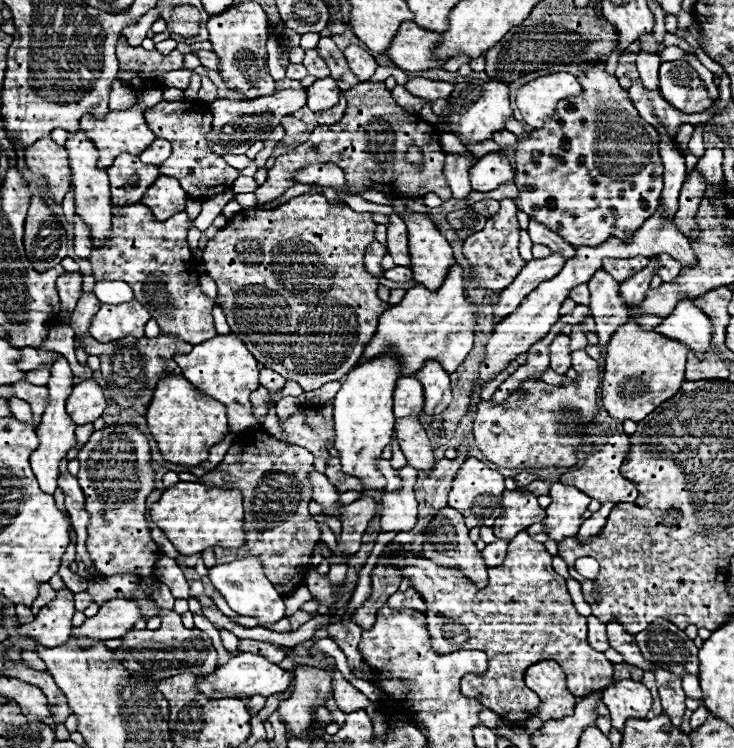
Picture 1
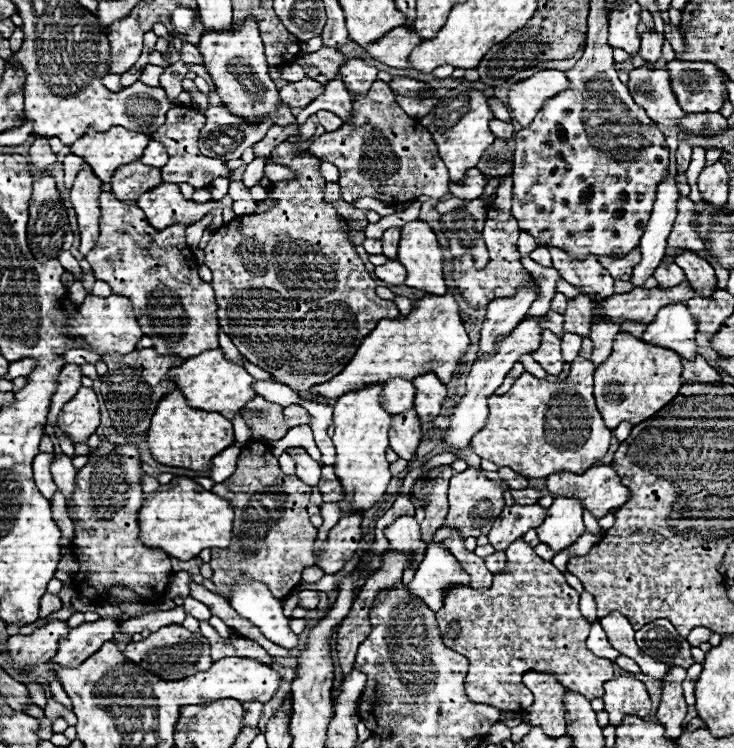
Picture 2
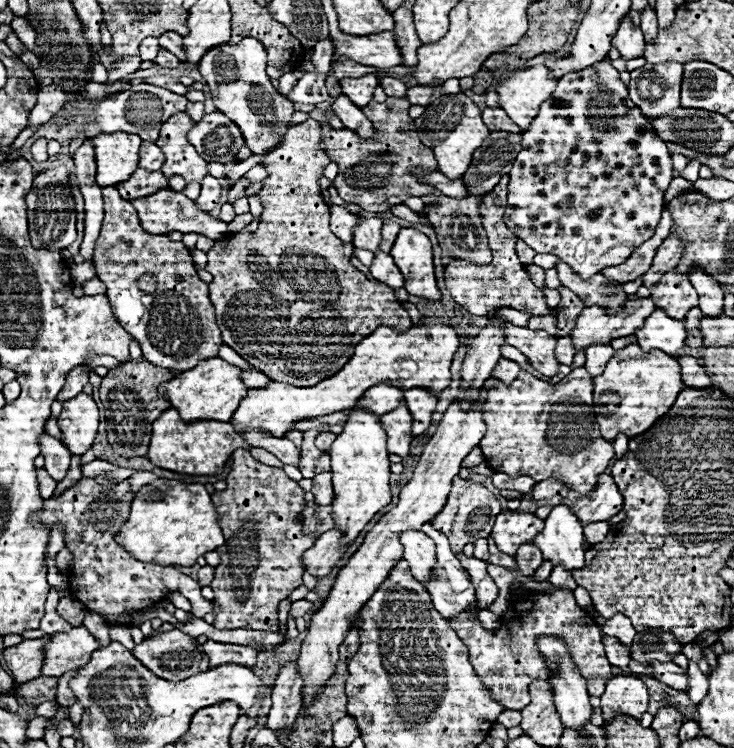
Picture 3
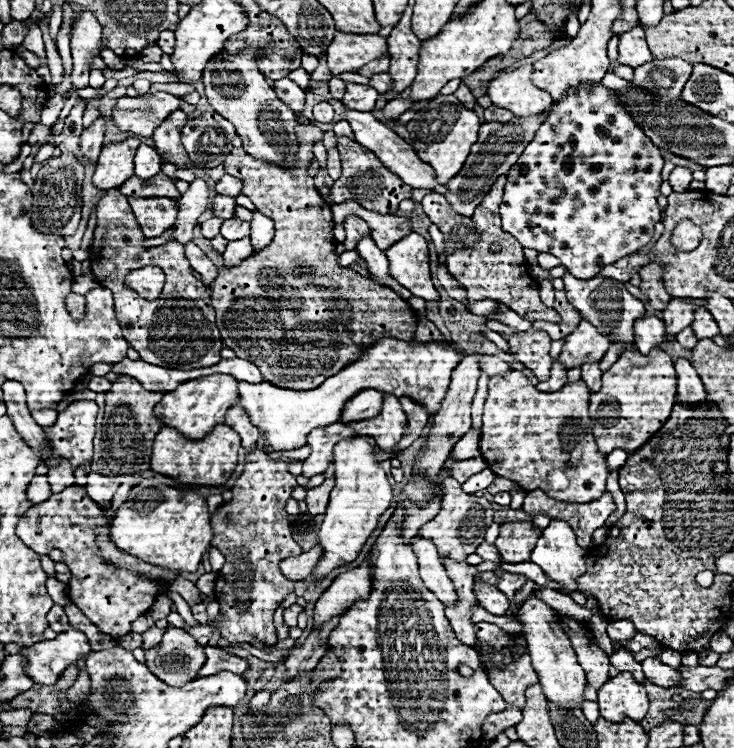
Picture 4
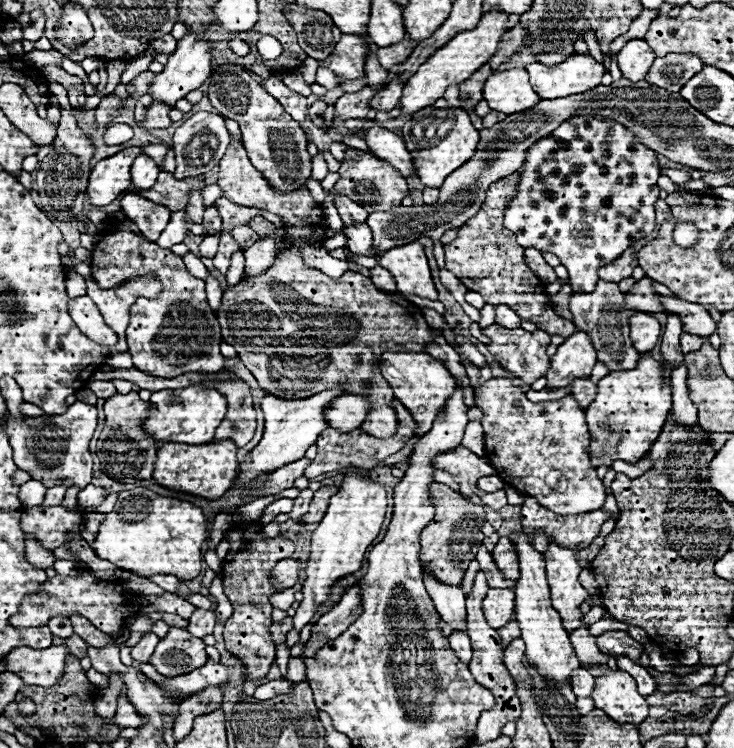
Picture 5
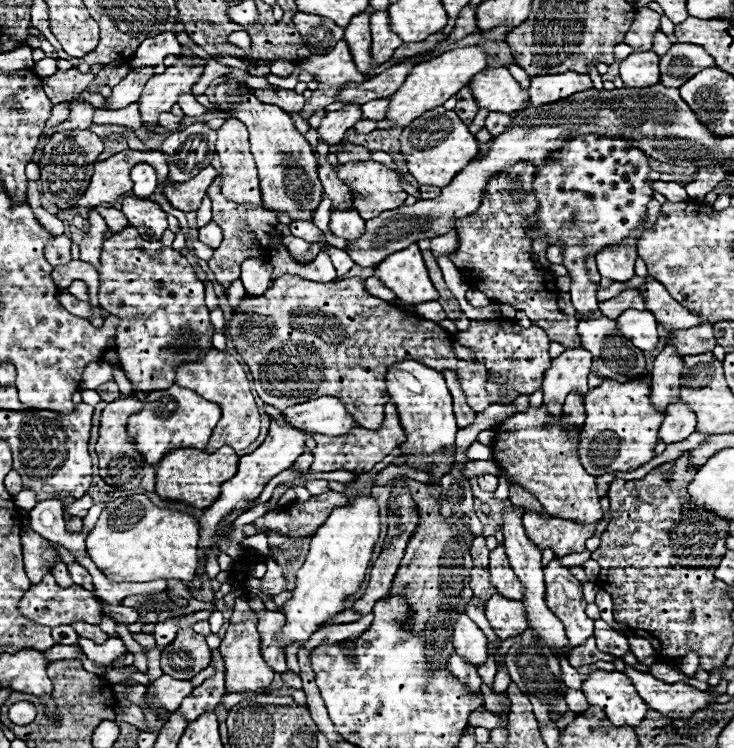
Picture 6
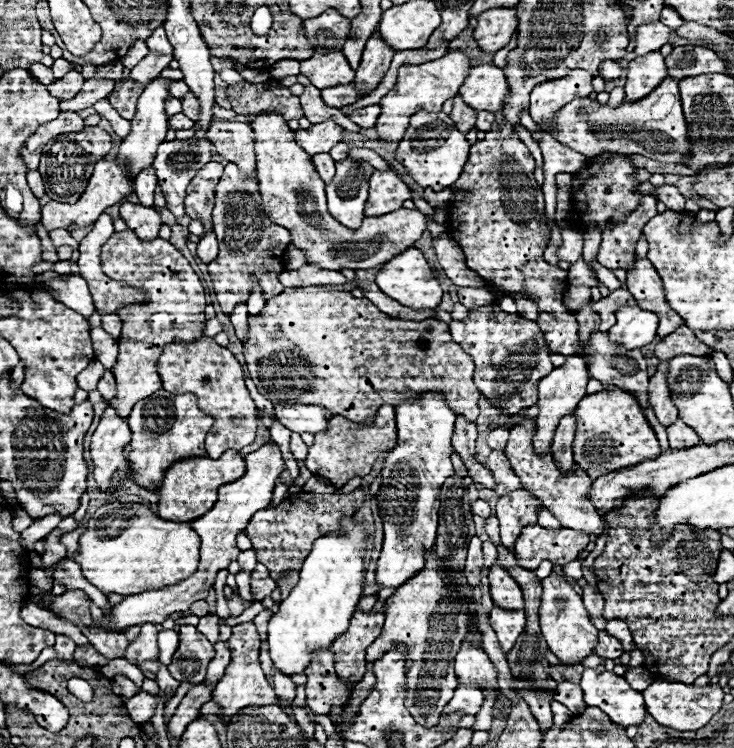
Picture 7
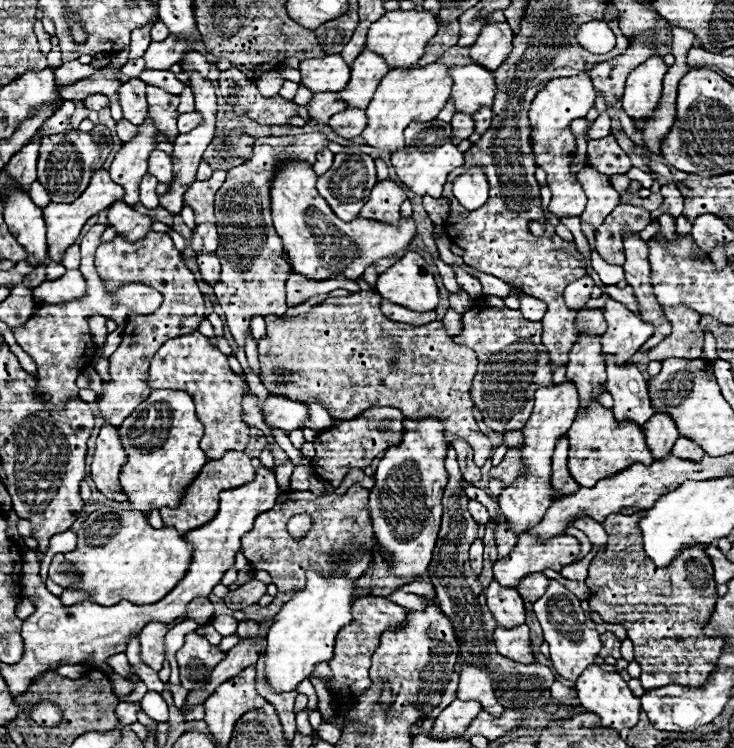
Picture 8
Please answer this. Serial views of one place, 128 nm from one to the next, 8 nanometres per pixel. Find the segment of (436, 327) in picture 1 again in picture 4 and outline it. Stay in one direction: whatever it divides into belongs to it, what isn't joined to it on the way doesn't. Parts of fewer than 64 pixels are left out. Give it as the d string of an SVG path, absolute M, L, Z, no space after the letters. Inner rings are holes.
M384 336L376 344L368 346L358 360L342 368L336 376L324 380L314 390L298 392L274 386L270 382L240 382L240 404L250 422L260 428L262 446L270 446L276 452L294 450L306 444L306 436L312 432L312 428L338 422L344 404L364 388L380 388L382 392L394 396L412 396L412 400L420 400L420 404L434 414L448 392L450 374L458 362L460 356L450 342L404 342Z

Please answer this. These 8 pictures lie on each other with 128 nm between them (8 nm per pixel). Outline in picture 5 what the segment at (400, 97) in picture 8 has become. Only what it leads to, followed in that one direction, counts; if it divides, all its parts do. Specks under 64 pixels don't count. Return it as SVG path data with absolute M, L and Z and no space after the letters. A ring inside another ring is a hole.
M490 10L486 14L482 14L480 22L476 24L476 28L472 30L464 30L458 32L450 42L446 42L440 50L436 50L420 68L414 76L410 76L410 80L404 86L404 94L400 98L400 108L404 114L414 114L426 106L432 106L438 98L444 96L444 90L450 84L460 84L464 82L468 76L472 76L484 62L488 62L496 50L498 50L498 42L500 38L508 32L506 28L508 22L508 14L498 12L498 10Z

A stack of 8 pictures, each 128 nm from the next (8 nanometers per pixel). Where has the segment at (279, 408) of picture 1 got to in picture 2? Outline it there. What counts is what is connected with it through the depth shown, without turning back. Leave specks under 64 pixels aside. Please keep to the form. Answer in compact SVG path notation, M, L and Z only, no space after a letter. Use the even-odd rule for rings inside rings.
M292 404L283 409L283 417L290 427L310 425L310 414L298 404Z

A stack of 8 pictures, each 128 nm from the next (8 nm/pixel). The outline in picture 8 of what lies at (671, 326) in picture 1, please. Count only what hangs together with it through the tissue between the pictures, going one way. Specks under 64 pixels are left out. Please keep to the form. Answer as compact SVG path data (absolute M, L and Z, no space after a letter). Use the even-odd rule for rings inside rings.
M612 298L604 304L604 314L608 330L600 338L602 354L612 354L618 362L628 362L632 354L638 352L638 348L654 334L652 324L644 322L638 314Z

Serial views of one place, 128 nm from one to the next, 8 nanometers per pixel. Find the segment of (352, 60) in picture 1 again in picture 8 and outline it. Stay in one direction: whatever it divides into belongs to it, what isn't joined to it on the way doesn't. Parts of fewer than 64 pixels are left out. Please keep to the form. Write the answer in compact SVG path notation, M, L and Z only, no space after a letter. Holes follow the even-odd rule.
M310 132L310 134L298 134L298 136L282 136L282 138L258 138L254 144L254 156L228 170L226 182L216 194L214 202L214 214L216 214L216 224L218 224L218 236L220 236L220 246L218 246L218 258L222 264L220 270L220 280L214 284L214 294L224 310L226 324L238 342L240 352L236 358L240 360L245 371L247 384L252 393L258 398L260 407L269 395L259 377L252 372L248 365L247 357L244 356L244 334L250 326L250 318L254 314L268 316L276 314L282 316L286 312L286 292L284 284L290 274L290 264L282 258L282 240L276 234L272 226L272 216L270 216L270 200L268 200L268 176L272 176L272 168L276 166L276 160L284 160L284 152L290 156L300 156L302 160L308 160L314 164L316 154L324 148L328 148L328 138L322 132Z

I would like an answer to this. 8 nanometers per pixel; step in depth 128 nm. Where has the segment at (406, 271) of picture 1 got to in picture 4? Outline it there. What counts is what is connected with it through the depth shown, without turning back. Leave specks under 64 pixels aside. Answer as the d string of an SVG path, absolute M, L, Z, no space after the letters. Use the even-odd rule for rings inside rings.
M370 236L362 238L362 240L358 242L356 250L358 250L360 256L366 260L366 266L368 266L368 270L370 270L370 274L372 274L374 280L378 280L380 284L396 290L398 296L402 296L404 300L408 300L408 298L412 296L404 286L400 286L400 284L390 276L386 254L384 254L384 250L380 250L380 248L374 244L374 240L372 240Z

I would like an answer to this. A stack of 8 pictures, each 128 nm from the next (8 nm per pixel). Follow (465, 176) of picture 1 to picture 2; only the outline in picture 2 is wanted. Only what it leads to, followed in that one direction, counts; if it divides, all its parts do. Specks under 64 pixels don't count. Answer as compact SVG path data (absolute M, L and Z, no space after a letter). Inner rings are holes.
M460 84L458 88L448 90L440 102L434 106L434 110L430 114L426 114L420 124L424 128L428 128L428 132L432 134L440 158L444 160L448 172L450 172L450 180L452 182L462 182L464 180L464 172L470 166L476 166L482 152L494 142L494 136L488 128L490 120L494 118L490 104L488 104L488 96L482 94L482 90L476 88L466 88L464 84Z

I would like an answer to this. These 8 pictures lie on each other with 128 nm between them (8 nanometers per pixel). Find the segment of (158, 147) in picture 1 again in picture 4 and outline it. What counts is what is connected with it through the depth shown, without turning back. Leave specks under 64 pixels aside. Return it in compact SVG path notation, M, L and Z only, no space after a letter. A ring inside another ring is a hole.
M140 144L134 158L134 166L136 166L136 176L140 176L142 180L148 180L150 176L156 176L162 170L158 152L146 144Z

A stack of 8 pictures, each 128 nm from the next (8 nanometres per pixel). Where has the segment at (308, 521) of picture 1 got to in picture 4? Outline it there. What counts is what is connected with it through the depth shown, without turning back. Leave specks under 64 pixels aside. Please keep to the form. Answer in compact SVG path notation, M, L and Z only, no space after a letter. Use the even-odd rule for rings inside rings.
M254 450L246 454L244 472L238 476L234 488L232 488L232 500L224 502L216 508L212 514L212 528L214 528L214 540L212 546L218 548L226 556L226 564L218 572L214 596L220 604L220 634L230 642L252 642L258 638L264 644L274 644L278 640L276 628L272 622L274 610L280 606L280 602L294 592L294 580L288 580L280 572L280 560L288 556L300 556L302 548L292 538L292 528L288 524L288 512L286 512L286 500L292 498L292 488L296 486L296 478L288 472L286 462L270 460L268 454Z

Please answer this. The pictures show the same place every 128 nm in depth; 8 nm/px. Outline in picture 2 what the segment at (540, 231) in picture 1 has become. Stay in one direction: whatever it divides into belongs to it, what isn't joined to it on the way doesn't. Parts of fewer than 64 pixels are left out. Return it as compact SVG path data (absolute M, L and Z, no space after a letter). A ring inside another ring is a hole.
M546 246L550 250L552 256L552 266L560 272L560 276L564 280L568 280L572 286L580 288L582 294L586 296L612 296L612 276L608 276L608 272L604 272L604 268L600 266L600 262L596 260L596 256L588 256L584 260L576 260L574 256L570 256L568 252L554 248L554 246Z

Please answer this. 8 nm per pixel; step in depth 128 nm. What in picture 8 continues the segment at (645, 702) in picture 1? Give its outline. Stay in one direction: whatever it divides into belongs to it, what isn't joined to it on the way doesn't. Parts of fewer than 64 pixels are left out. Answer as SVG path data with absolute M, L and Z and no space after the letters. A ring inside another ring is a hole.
M592 664L592 666L588 666L578 676L578 680L576 680L576 692L578 692L580 704L588 712L596 712L602 718L604 726L614 728L614 730L622 730L622 728L632 728L632 726L638 724L638 716L642 712L640 698L636 698L632 694L632 690L620 678L620 674L616 674L616 672L604 672L604 670L600 670L600 666Z

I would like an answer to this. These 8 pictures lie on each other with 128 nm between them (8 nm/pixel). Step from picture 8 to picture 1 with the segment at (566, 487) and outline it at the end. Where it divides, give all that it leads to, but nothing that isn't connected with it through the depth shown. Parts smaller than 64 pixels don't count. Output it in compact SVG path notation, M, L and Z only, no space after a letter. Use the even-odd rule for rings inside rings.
M596 270L588 282L590 288L590 310L596 322L596 334L600 338L600 348L610 340L612 332L624 322L628 322L628 308L620 304L620 282L612 280L604 270Z

